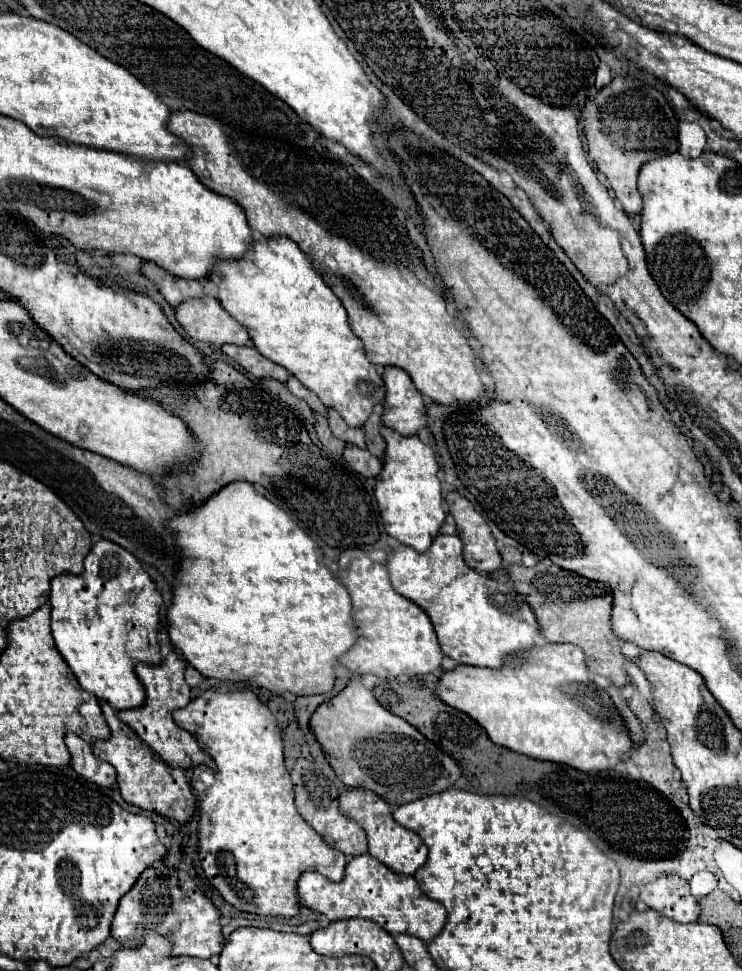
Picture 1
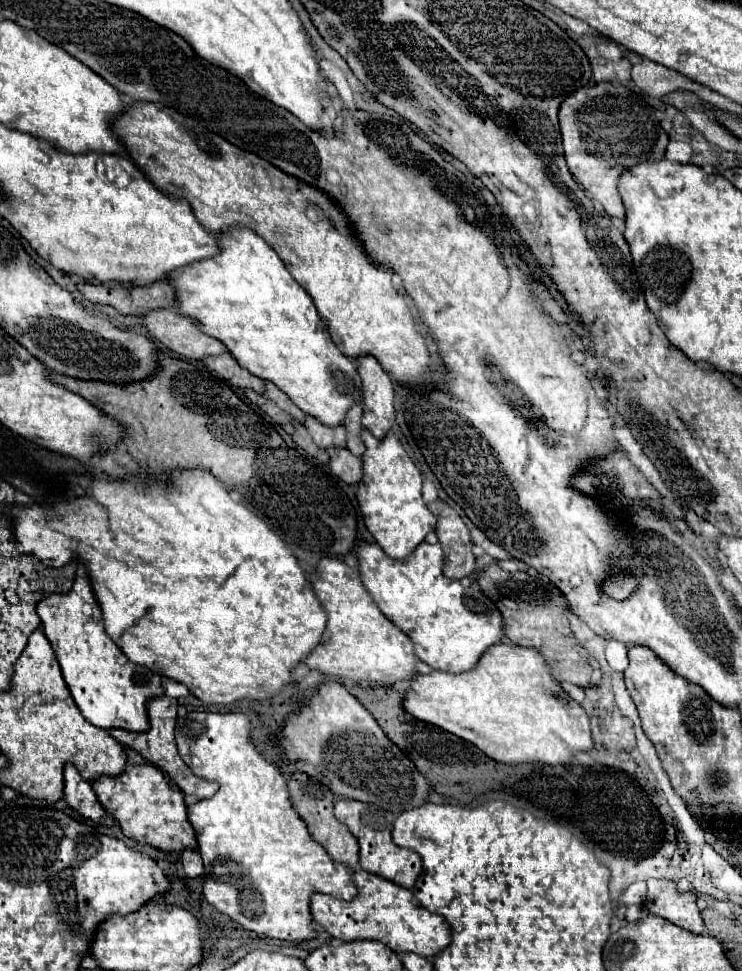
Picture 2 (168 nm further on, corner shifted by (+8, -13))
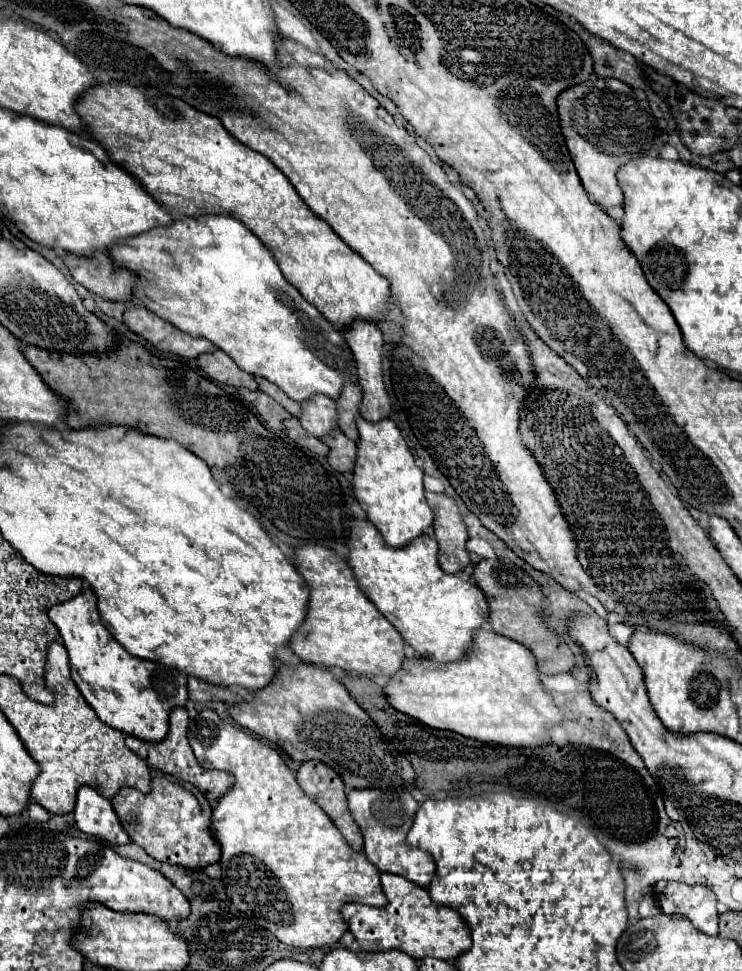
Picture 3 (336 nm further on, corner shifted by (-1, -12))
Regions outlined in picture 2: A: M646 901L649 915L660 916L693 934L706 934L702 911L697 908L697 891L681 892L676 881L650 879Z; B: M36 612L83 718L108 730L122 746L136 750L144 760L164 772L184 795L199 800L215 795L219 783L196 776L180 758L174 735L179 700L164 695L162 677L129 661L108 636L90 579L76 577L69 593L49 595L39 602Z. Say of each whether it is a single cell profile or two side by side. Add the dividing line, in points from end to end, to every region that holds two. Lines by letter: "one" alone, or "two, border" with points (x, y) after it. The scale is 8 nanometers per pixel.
A: one
B: two, border (163, 695), (155, 697), (146, 706), (149, 726), (144, 731), (119, 727), (108, 730)

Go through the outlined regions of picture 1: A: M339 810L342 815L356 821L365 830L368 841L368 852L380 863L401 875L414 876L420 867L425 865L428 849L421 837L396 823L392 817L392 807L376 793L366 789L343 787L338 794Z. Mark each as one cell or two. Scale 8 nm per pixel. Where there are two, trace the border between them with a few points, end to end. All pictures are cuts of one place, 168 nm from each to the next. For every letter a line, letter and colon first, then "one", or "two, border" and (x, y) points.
A: one

